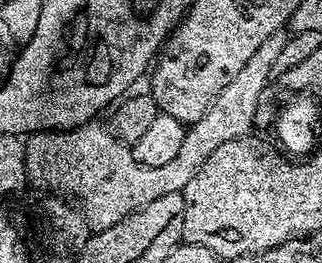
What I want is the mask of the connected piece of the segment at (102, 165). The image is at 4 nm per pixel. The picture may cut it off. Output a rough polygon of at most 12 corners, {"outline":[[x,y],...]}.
{"outline":[[285,30],[140,165],[107,124],[25,136],[29,186],[77,201],[94,233],[181,192],[258,115]]}

